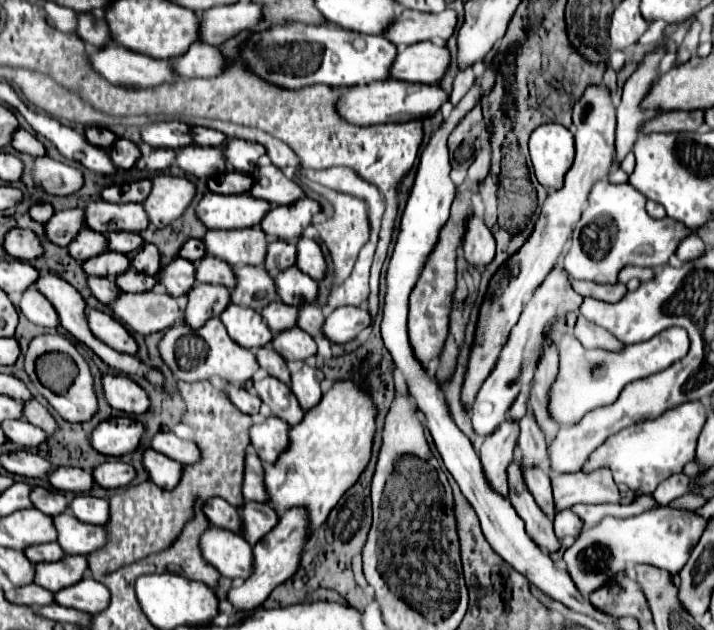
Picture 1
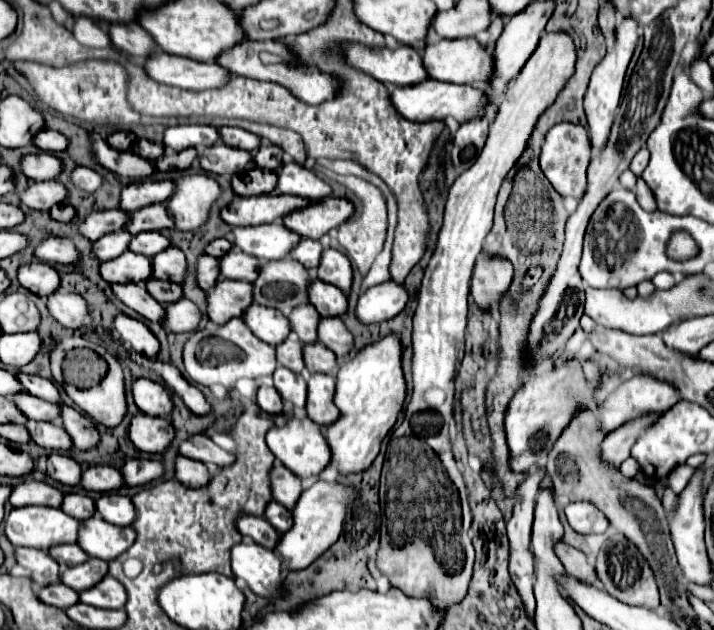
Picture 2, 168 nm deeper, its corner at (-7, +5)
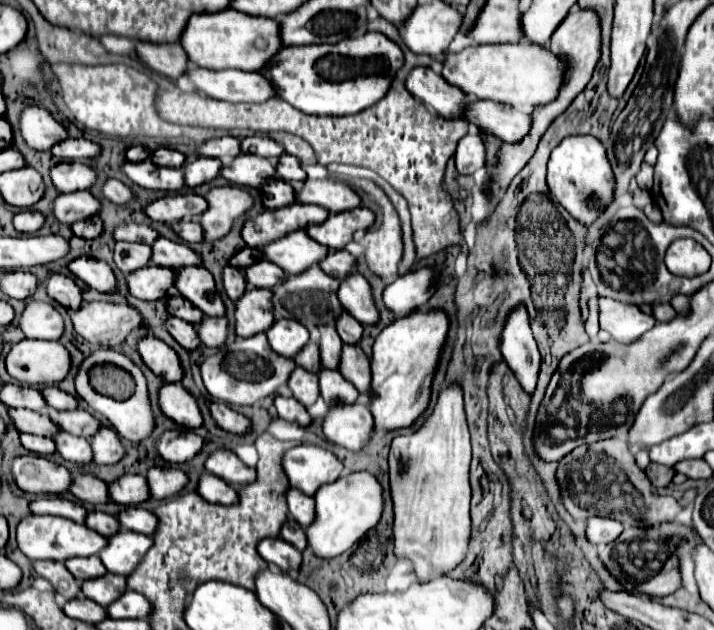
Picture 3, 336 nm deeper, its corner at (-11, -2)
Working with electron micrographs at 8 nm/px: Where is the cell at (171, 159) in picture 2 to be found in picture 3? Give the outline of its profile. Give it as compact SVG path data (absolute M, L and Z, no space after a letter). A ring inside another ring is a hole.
M198 157L196 161L186 163L182 167L188 187L198 187L198 185L204 185L204 183L220 177L220 169L222 169L222 161L212 159L212 157Z

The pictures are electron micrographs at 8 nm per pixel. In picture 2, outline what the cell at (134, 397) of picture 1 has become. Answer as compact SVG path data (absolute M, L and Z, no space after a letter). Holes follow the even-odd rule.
M138 378L132 384L132 396L136 406L150 416L166 416L172 410L172 402L168 392L164 390L162 384L148 380L148 378Z

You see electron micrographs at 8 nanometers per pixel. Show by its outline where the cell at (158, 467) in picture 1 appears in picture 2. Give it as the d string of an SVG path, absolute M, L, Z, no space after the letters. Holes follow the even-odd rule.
M176 456L174 476L180 484L184 484L188 488L200 488L210 478L210 474L202 462L186 458L186 456Z

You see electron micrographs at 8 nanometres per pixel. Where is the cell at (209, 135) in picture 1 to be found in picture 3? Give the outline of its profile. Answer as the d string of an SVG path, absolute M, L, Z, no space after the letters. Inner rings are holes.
M246 137L246 139L242 139L242 153L254 153L254 155L276 161L286 151L284 151L284 147L280 143L276 143L270 137Z

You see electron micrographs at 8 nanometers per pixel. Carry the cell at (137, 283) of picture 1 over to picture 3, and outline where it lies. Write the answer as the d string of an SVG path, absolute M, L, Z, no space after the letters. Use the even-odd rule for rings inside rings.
M174 295L168 299L168 313L172 317L180 317L192 325L196 325L204 319L204 313L200 313L200 309L196 309L186 297L180 297L180 295Z

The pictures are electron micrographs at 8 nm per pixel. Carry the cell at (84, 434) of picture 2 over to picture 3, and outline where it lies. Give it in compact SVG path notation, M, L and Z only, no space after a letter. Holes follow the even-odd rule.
M102 427L94 437L92 437L92 451L94 451L94 461L98 465L112 465L118 463L126 449L122 441L118 439L116 431L110 427Z

